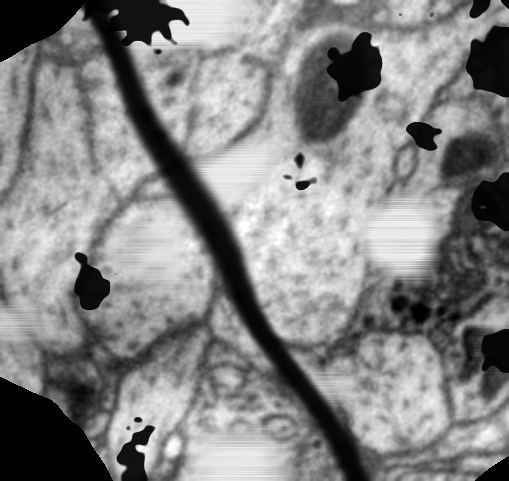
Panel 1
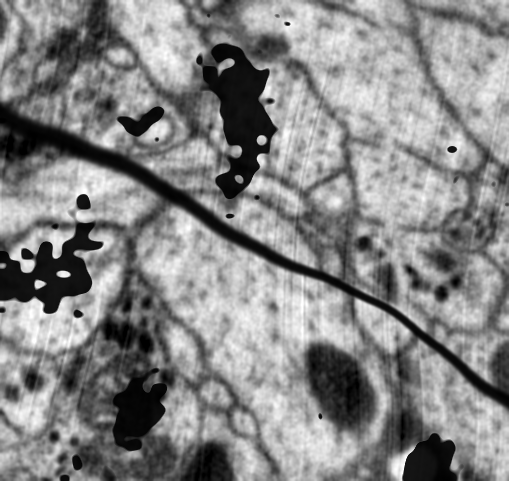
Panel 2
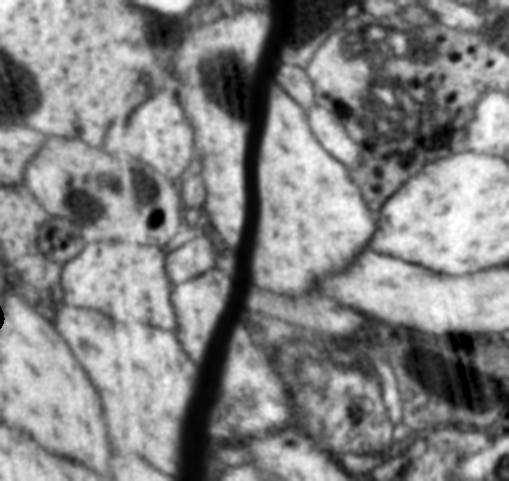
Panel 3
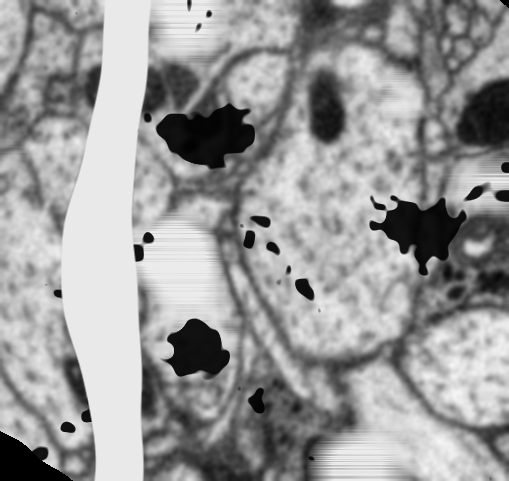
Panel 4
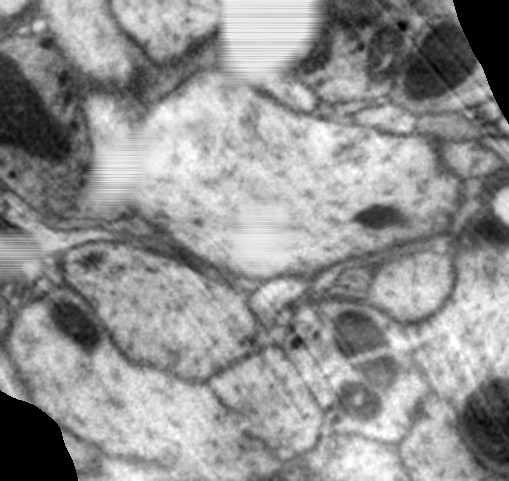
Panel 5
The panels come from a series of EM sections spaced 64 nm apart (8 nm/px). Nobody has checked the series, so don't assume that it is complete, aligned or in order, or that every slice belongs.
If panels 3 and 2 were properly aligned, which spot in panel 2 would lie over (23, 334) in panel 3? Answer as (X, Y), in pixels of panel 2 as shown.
(504, 132)

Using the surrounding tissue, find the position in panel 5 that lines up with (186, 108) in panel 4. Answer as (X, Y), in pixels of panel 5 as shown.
(362, 359)

